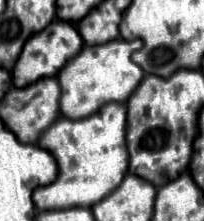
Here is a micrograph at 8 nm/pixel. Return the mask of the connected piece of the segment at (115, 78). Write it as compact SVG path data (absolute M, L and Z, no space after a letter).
M122 38L100 44L100 46L84 46L78 56L74 56L62 72L58 74L58 82L62 88L60 96L60 112L66 118L86 118L94 114L102 104L108 102L126 102L130 92L140 84L144 72L138 64L132 62L132 52L142 48L142 40L126 42Z

